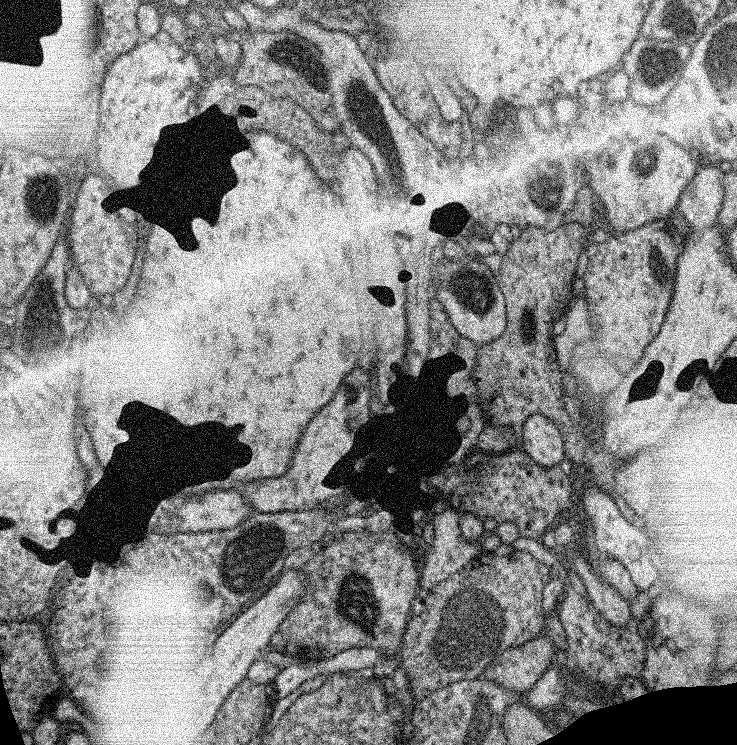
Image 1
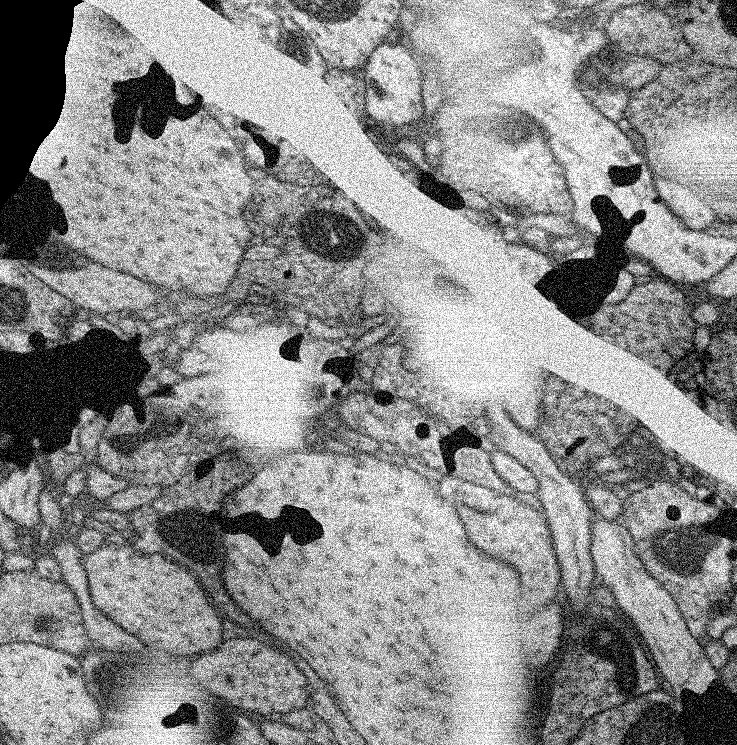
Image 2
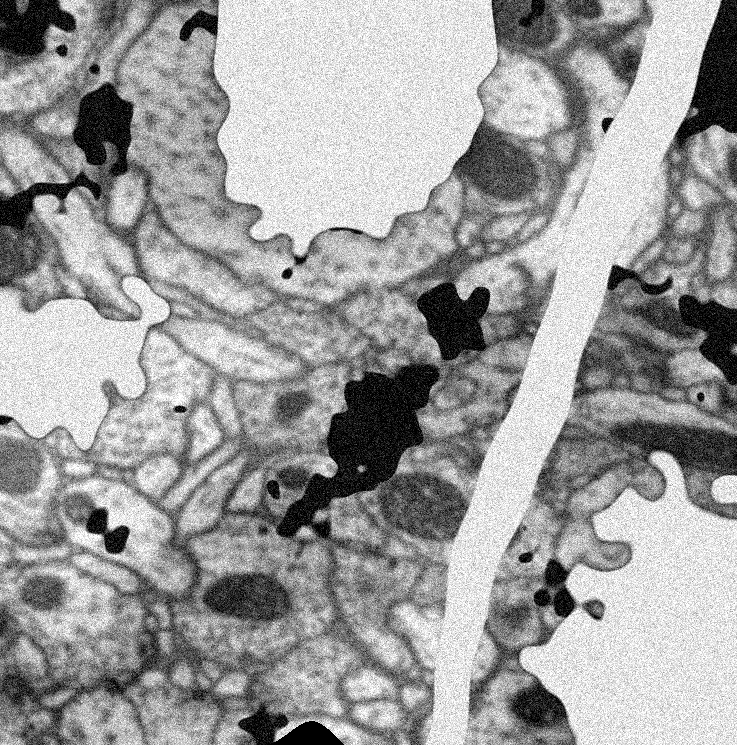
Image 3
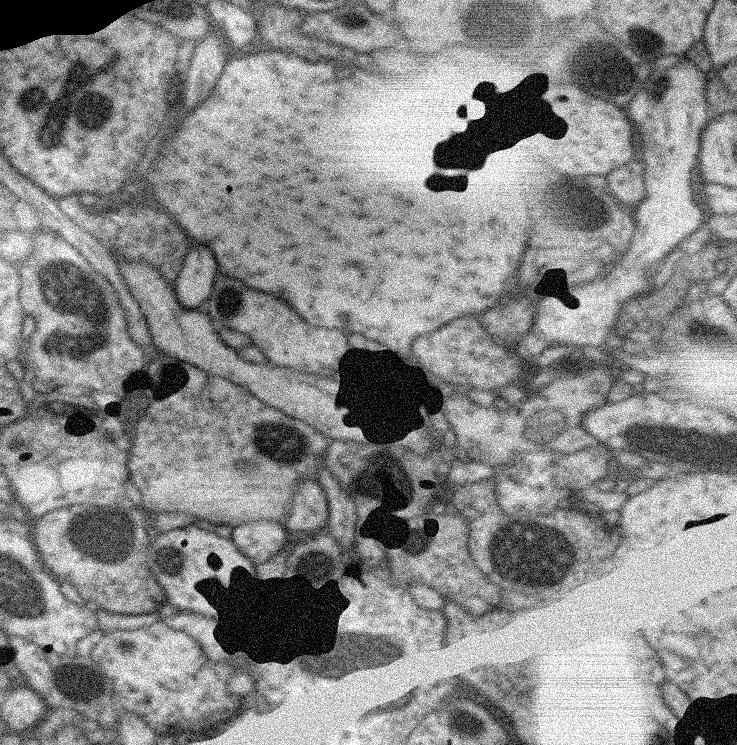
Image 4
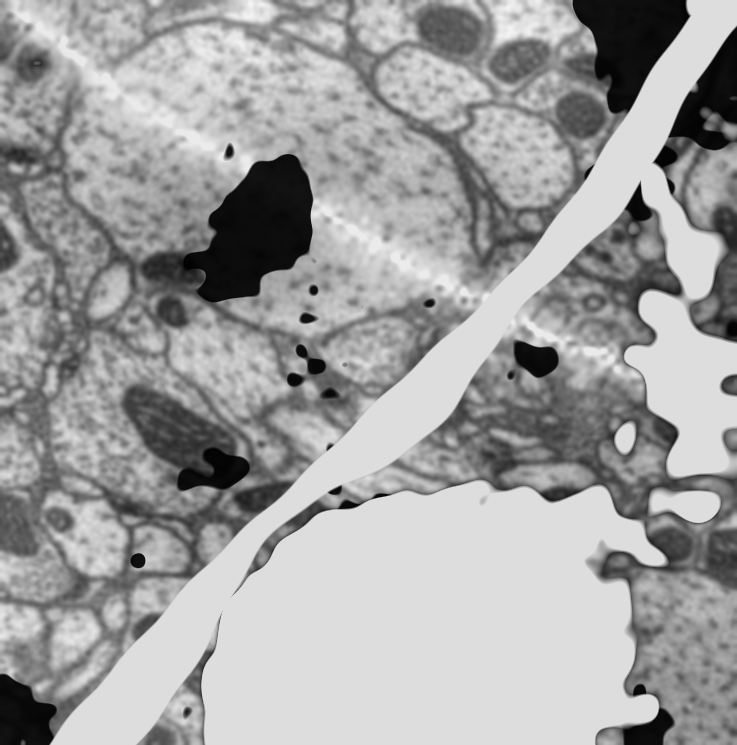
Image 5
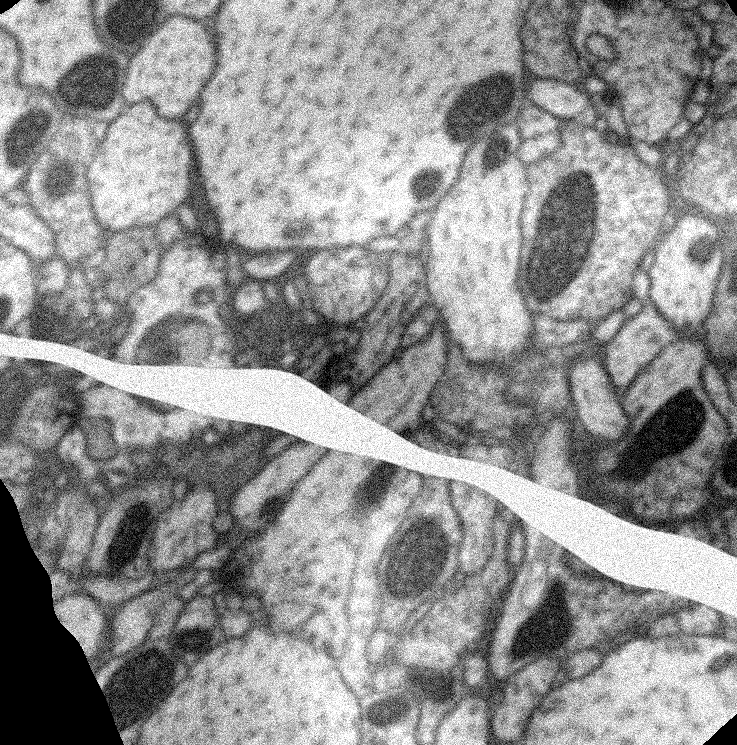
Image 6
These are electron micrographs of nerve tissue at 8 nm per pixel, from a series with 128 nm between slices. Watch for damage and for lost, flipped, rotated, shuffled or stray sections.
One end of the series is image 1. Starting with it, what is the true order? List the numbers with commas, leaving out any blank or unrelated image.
1, 2, 3, 4, 5, 6

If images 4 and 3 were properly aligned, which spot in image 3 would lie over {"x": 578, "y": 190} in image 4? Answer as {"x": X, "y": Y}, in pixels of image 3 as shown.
{"x": 496, "y": 148}

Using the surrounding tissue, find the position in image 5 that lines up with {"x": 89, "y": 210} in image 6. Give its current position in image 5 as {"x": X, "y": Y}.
{"x": 568, "y": 158}

